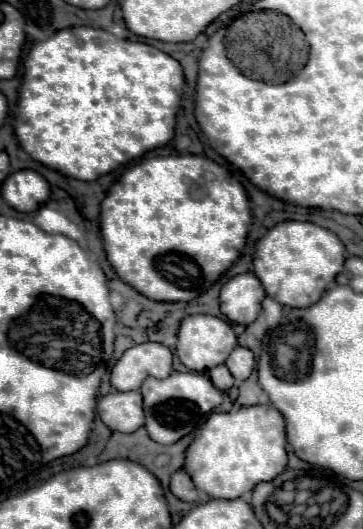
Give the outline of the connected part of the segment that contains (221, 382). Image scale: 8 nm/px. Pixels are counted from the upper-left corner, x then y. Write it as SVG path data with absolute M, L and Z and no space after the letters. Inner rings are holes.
M219 364L219 366L211 368L207 374L209 374L211 382L213 382L221 392L227 392L227 390L233 386L233 376L231 376L231 372L227 370L225 364Z

